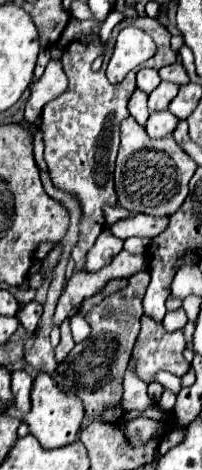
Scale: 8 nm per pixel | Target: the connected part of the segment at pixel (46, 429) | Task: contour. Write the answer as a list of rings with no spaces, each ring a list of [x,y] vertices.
[[[38,374],[34,380],[30,398],[32,398],[32,410],[24,418],[24,422],[30,426],[30,434],[38,438],[42,448],[52,450],[52,448],[62,448],[76,442],[84,420],[84,406],[76,396],[64,394],[62,390],[58,390],[54,380],[48,374]]]

